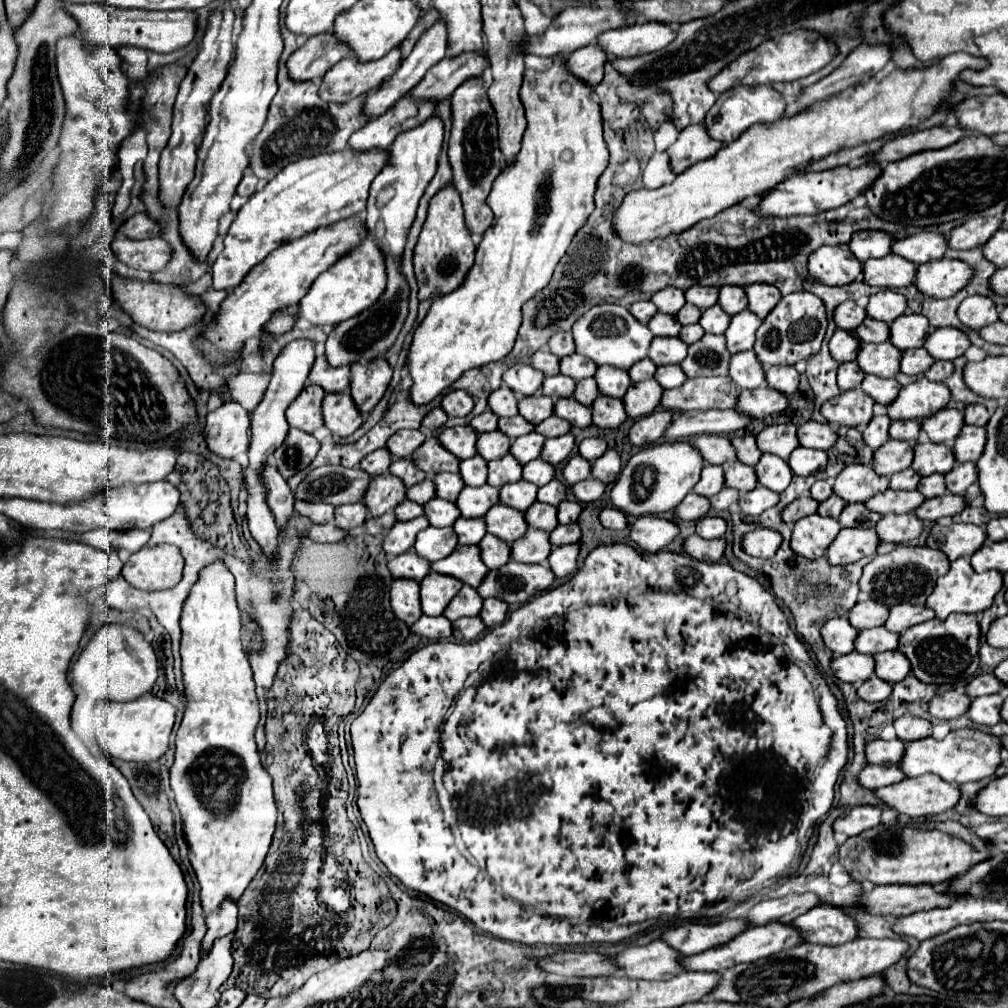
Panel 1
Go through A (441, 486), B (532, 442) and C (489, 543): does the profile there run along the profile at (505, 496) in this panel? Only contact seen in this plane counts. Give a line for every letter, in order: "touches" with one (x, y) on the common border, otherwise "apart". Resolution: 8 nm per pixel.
A: apart
B: apart
C: apart

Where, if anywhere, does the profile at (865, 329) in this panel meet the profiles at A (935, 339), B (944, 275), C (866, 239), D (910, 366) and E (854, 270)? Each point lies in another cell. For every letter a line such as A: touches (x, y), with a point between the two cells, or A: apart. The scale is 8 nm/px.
A: apart
B: apart
C: apart
D: apart
E: apart

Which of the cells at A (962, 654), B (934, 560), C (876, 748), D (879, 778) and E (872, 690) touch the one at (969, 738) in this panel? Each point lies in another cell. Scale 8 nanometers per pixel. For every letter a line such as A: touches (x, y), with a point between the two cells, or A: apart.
A: apart
B: apart
C: touches (903, 753)
D: touches (900, 770)
E: apart

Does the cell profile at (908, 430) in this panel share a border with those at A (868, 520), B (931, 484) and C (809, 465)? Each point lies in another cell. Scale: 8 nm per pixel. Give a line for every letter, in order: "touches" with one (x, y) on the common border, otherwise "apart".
A: apart
B: apart
C: apart

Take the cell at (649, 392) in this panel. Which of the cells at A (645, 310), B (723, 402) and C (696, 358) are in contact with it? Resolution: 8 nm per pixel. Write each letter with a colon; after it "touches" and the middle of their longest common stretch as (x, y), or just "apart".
A: apart
B: touches (660, 396)
C: apart

